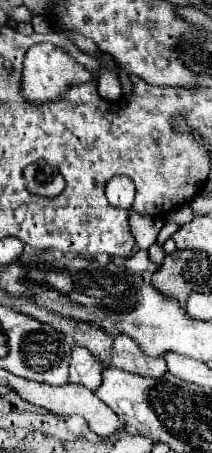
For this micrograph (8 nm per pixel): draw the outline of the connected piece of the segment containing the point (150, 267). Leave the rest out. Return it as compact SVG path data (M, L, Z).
M138 250L134 256L130 256L126 260L126 268L130 272L138 272L138 274L146 274L152 276L156 270L160 270L160 264L154 264L148 256L148 250Z

